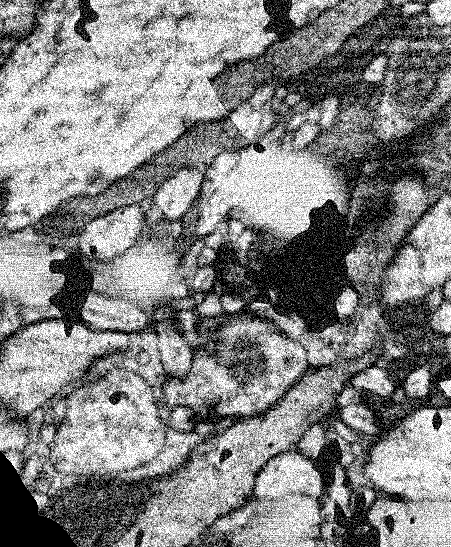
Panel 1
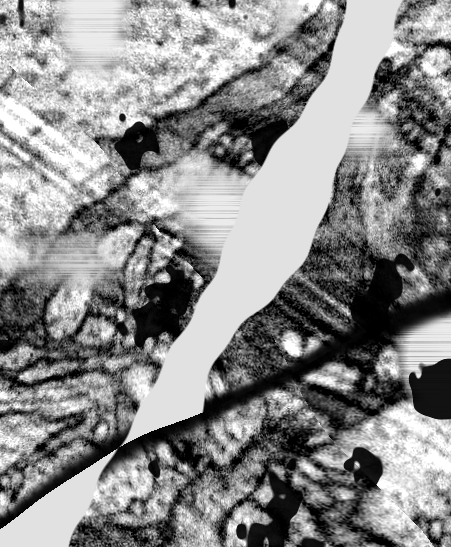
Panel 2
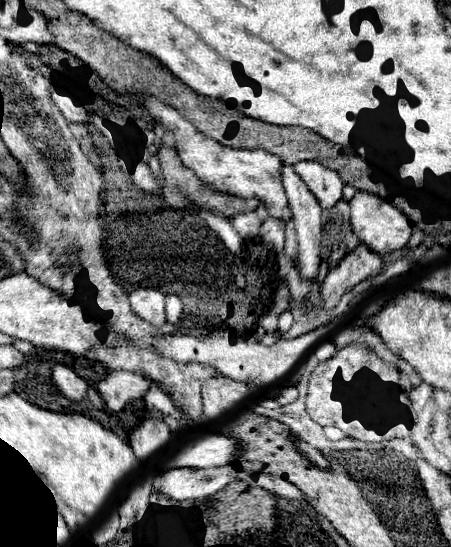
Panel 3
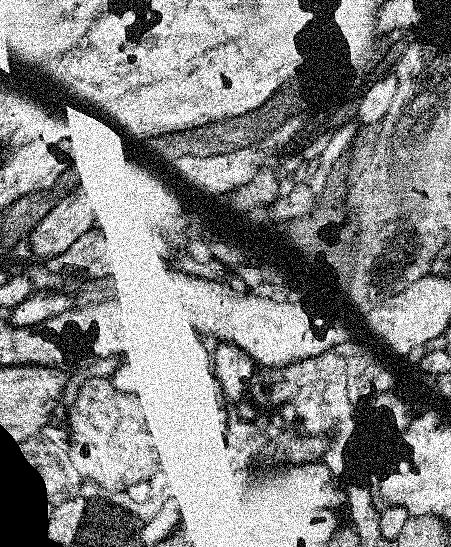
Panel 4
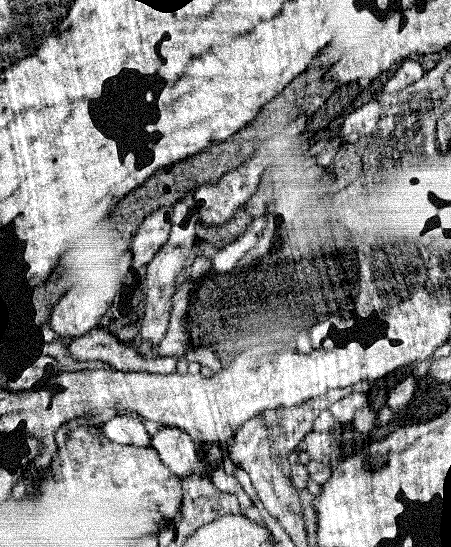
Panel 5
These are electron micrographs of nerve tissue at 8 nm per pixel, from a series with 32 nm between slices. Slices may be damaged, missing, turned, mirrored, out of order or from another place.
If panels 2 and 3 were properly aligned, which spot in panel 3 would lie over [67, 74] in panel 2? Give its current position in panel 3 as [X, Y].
[321, 73]

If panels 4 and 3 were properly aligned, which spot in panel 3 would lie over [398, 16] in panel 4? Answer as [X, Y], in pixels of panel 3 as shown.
[31, 32]

